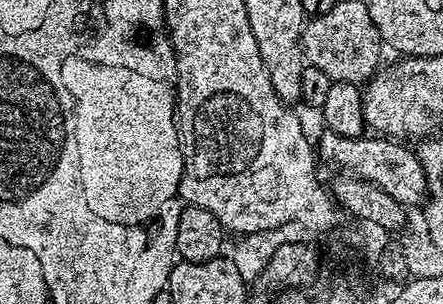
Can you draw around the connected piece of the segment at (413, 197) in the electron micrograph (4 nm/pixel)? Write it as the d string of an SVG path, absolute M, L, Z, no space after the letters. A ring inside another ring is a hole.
M329 130L323 133L323 136L316 140L316 152L321 159L323 156L324 159L339 164L343 168L341 170L343 173L380 186L384 194L392 194L392 198L396 198L396 202L404 206L411 206L410 204L418 206L425 201L426 175L420 166L417 153L412 148L405 148L397 139L379 138L374 134L344 138Z

